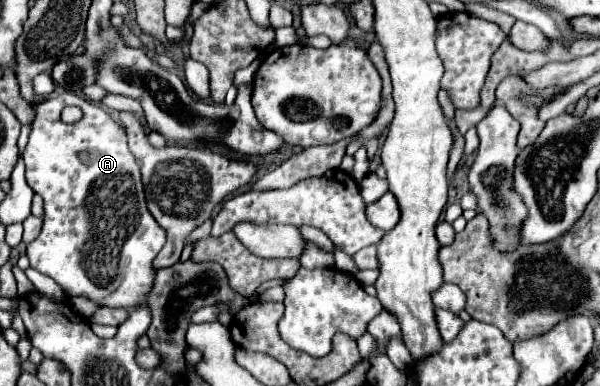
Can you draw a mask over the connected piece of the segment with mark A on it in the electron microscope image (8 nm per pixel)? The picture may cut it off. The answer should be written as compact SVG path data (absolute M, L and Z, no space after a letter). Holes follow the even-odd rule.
M62 91L36 105L36 119L22 159L26 163L26 181L44 199L46 211L40 235L28 245L30 267L52 277L68 297L86 297L110 309L136 309L146 305L146 295L156 275L152 261L166 243L166 231L146 207L140 167L128 149L124 127L96 103L78 97L74 91ZM66 105L80 107L84 117L74 125L62 123L60 111Z

